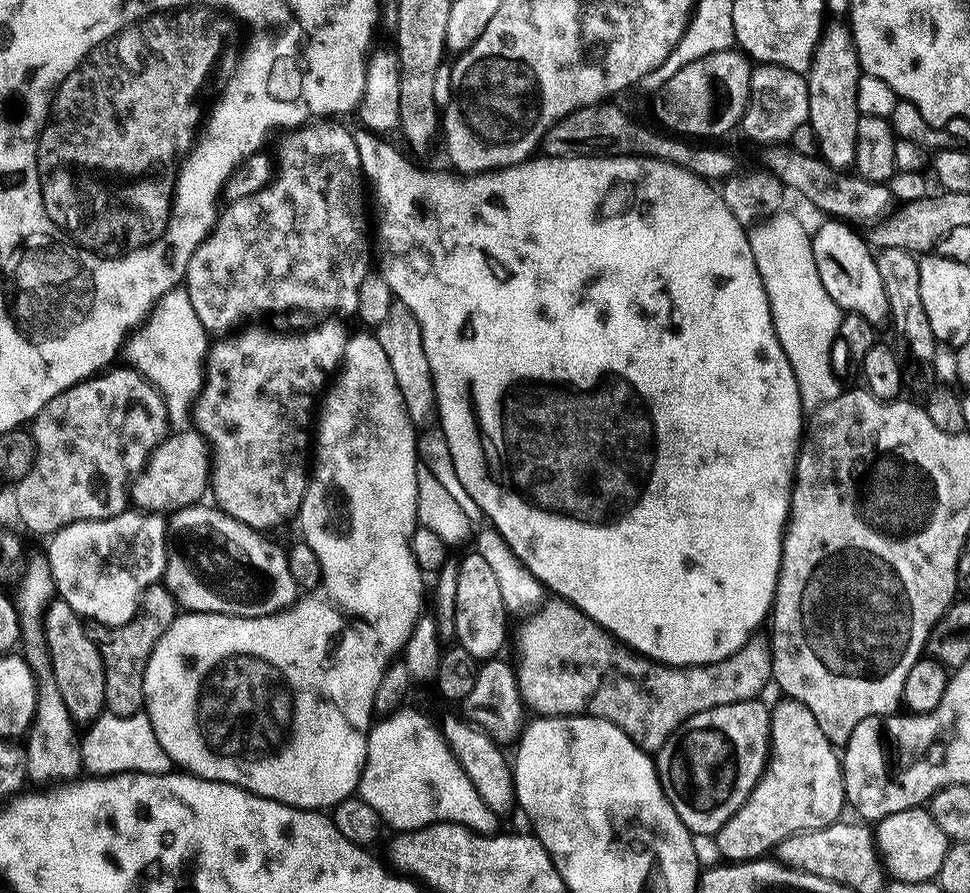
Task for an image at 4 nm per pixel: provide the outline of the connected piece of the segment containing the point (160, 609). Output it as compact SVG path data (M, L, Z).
M163 583L151 584L140 595L138 611L135 616L117 628L111 628L105 624L95 622L87 625L90 638L98 646L102 654L102 666L104 667L104 681L106 682L106 694L104 706L106 712L116 716L138 715L144 708L144 671L148 665L150 654L162 636L178 615L176 600L168 593Z

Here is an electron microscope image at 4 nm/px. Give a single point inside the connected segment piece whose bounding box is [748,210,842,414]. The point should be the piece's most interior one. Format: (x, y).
(807, 321)

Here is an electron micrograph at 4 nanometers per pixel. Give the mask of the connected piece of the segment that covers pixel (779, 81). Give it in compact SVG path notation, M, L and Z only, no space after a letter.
M757 63L750 74L750 94L744 117L738 125L759 146L783 144L791 141L792 135L808 122L810 94L805 73L786 70L786 66Z

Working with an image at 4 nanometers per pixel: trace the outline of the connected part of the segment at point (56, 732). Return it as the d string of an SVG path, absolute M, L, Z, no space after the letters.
M47 557L32 559L14 591L13 604L16 606L20 636L18 639L22 655L36 679L36 709L32 726L26 733L24 753L28 759L27 779L48 780L44 782L66 782L81 775L81 741L78 739L78 725L70 718L62 694L58 694L58 682L54 682L52 663L46 642L44 613L55 597L55 584Z

